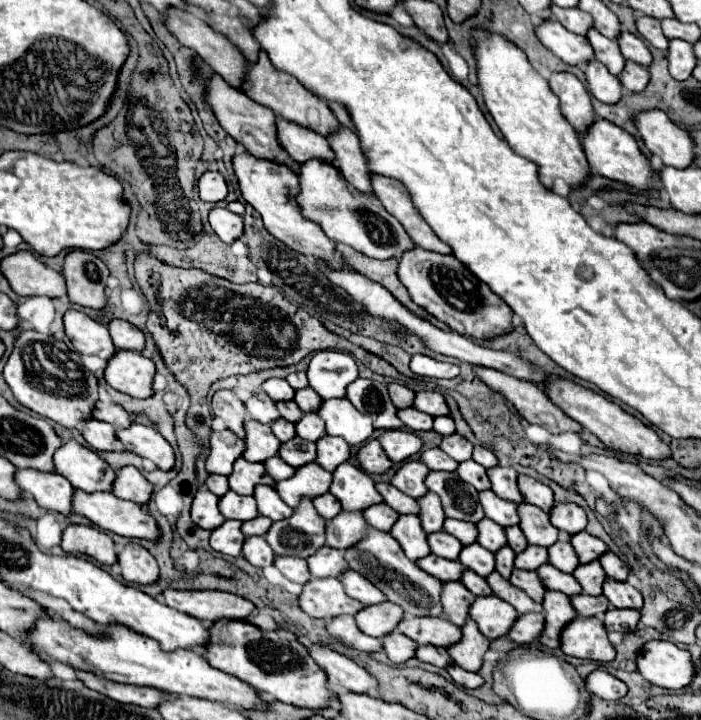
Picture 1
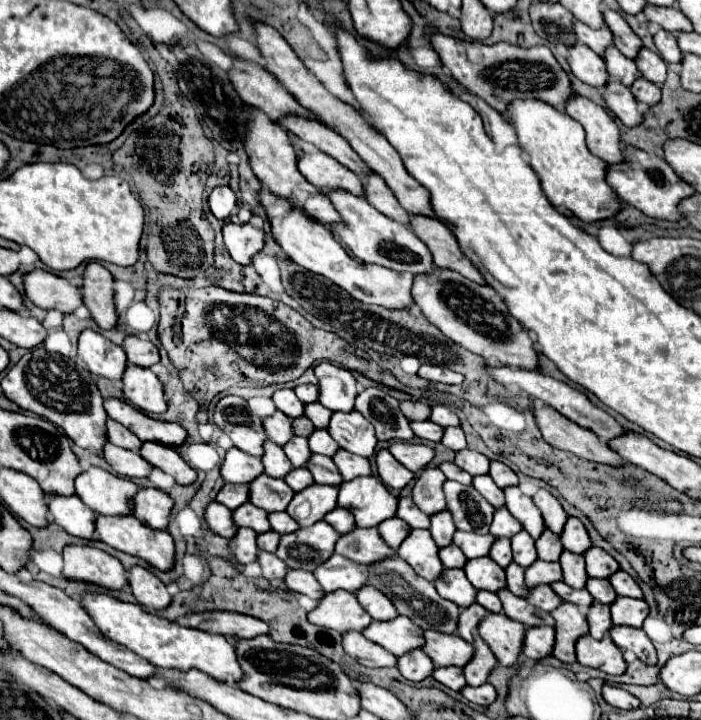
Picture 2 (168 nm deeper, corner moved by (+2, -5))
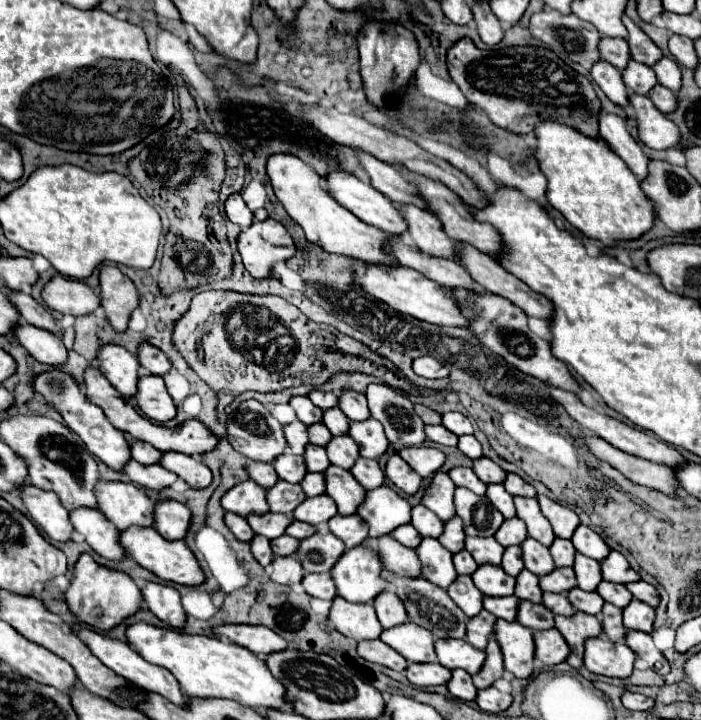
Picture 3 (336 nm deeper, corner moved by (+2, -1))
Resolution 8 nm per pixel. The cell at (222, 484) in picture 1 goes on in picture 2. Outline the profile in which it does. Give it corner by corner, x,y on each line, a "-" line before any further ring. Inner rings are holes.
227,483
217,493
217,501
233,511
233,509
237,509
237,505
243,505
245,501
249,501
249,487
247,485
229,485

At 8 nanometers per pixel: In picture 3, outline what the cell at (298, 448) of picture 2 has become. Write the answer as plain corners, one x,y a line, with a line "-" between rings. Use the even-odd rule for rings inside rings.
309,445
309,449
305,451
305,463
307,463
307,469
311,473
325,473
327,467
331,465
329,457
327,457
327,451
325,449
317,449
317,445

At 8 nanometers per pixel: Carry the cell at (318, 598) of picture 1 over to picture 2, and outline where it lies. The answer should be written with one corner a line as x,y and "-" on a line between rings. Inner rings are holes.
343,589
325,593
325,597
321,597
317,607
309,611
307,619
313,625
335,629
339,633
345,633
349,629
361,631
365,629
365,625
373,621
371,615
357,603
355,595

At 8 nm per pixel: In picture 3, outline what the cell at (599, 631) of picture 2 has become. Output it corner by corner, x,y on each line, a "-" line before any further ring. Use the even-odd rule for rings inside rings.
605,603
603,613
601,613
601,621
603,621
603,639
609,641
625,641
625,625
623,625
623,609

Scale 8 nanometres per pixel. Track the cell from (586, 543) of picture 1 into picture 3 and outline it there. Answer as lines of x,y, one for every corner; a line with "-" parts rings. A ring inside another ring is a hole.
611,551
609,557
605,561
601,561
601,569
603,569
603,579
611,581
611,583
627,585
627,583
633,583
633,581
641,579
639,573
631,569
629,561
617,551

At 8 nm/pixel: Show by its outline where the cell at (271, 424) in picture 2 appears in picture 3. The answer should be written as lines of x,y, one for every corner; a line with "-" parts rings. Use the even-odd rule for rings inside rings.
295,421
285,427
285,438
287,447
285,452
295,455
303,455
307,445
309,445
309,435
307,435
307,425
301,421

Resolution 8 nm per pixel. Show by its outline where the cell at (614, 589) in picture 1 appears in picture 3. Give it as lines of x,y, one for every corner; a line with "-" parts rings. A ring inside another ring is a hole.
633,599
631,605
623,609
623,623
627,629
651,633
653,621
655,621
655,609
637,599

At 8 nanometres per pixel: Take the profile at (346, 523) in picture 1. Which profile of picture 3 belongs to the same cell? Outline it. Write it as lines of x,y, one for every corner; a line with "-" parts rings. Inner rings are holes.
379,537
379,539
367,539
363,545
369,545
373,549
379,551
383,565
401,575
401,577
423,577
421,571
421,561
417,557
417,553
413,549
405,549
401,547
397,541
393,541
393,537

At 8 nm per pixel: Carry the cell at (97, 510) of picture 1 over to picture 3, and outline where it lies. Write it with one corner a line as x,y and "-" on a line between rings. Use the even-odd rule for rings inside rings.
153,527
149,529
129,529
121,533
121,545
125,545
127,553
145,569
155,573
165,581
173,581
187,587
197,587
205,581
205,573
201,571
195,555
187,547
185,541
165,541

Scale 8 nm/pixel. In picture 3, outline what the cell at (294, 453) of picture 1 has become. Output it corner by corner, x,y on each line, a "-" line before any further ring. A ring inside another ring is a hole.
331,465
329,473
325,473
325,481
327,481
327,495
335,501
337,513
355,515
359,505
365,501
367,491
357,483
353,473

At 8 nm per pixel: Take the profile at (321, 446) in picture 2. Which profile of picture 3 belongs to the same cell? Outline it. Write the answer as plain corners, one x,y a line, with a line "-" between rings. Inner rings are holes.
333,437
333,441
329,441
329,459
333,465
341,467
341,469
351,469
355,465
355,461
359,459
359,445
349,437

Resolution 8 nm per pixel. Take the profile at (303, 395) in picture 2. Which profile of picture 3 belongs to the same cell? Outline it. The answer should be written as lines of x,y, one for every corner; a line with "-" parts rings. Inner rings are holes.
313,389
313,391
309,393
309,399
311,399
317,407
321,407
321,409
333,409
333,407
339,405
339,397
337,397
335,393
323,393
323,391
319,391
319,389

